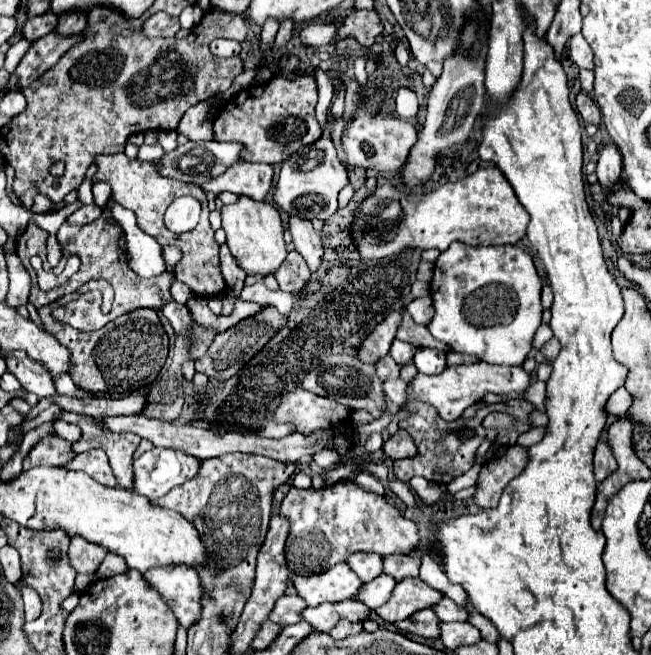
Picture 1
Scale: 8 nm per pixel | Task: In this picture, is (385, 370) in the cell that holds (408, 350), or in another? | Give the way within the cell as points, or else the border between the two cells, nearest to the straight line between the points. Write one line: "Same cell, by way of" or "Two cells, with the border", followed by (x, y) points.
Two cells, with the border (389, 354), (394, 358), (394, 361), (399, 366), (401, 366)

